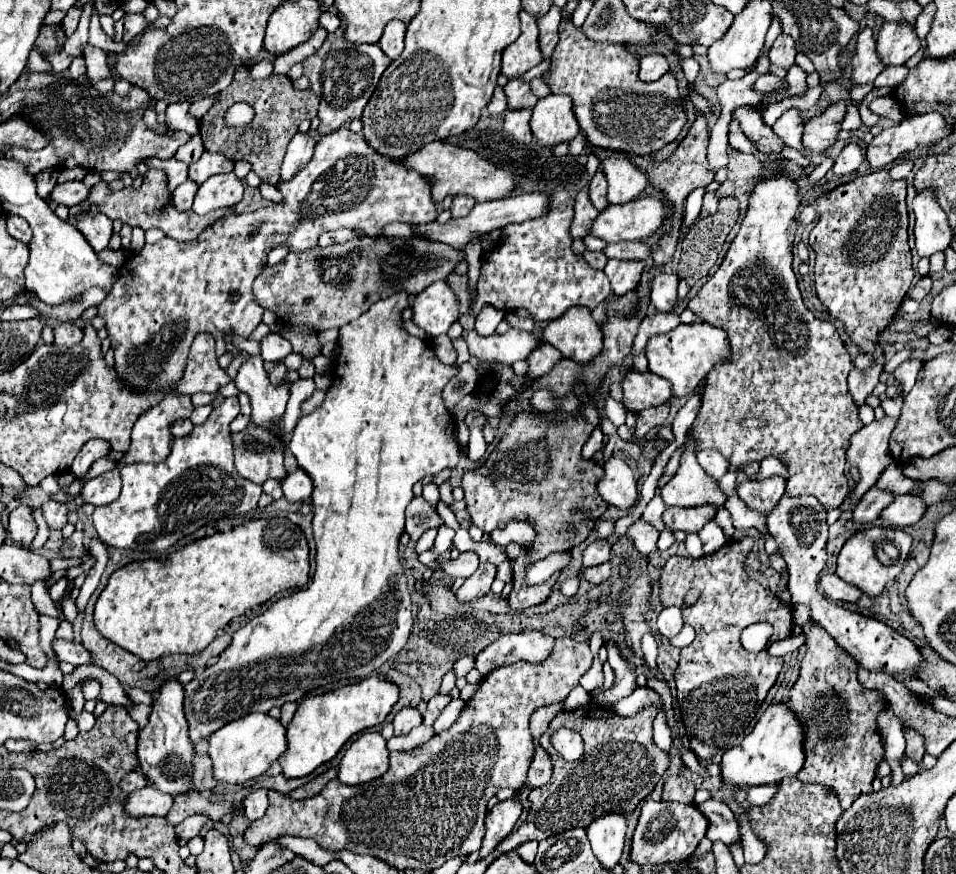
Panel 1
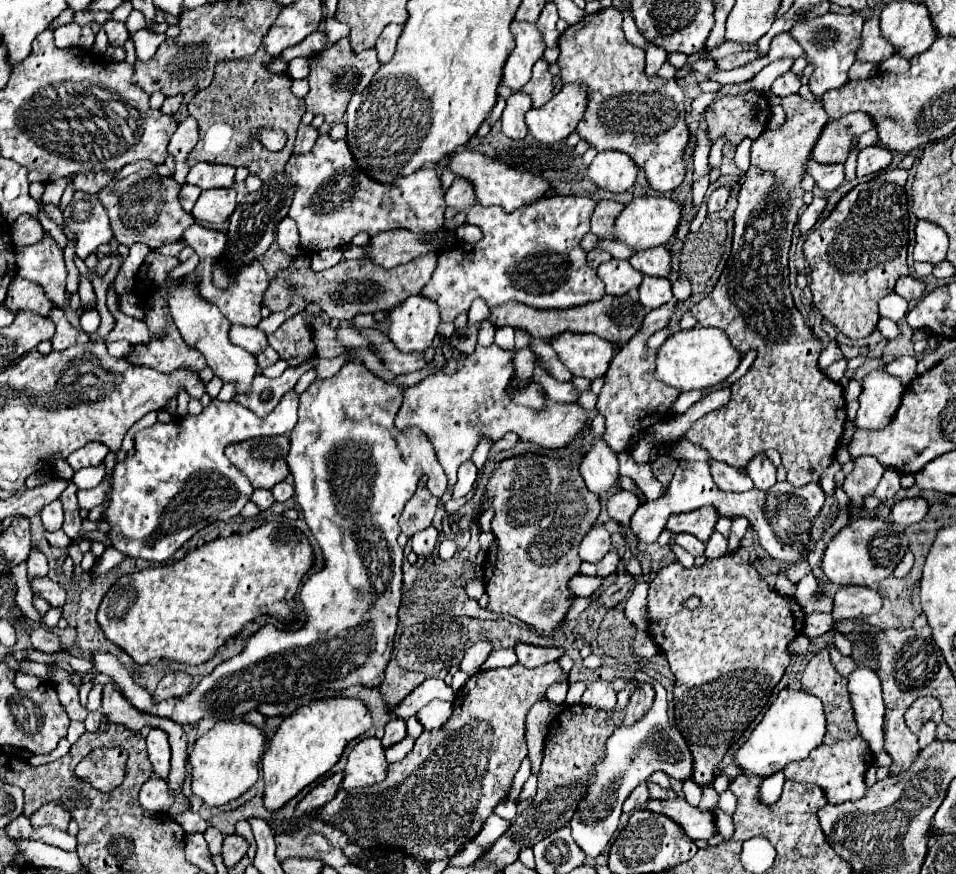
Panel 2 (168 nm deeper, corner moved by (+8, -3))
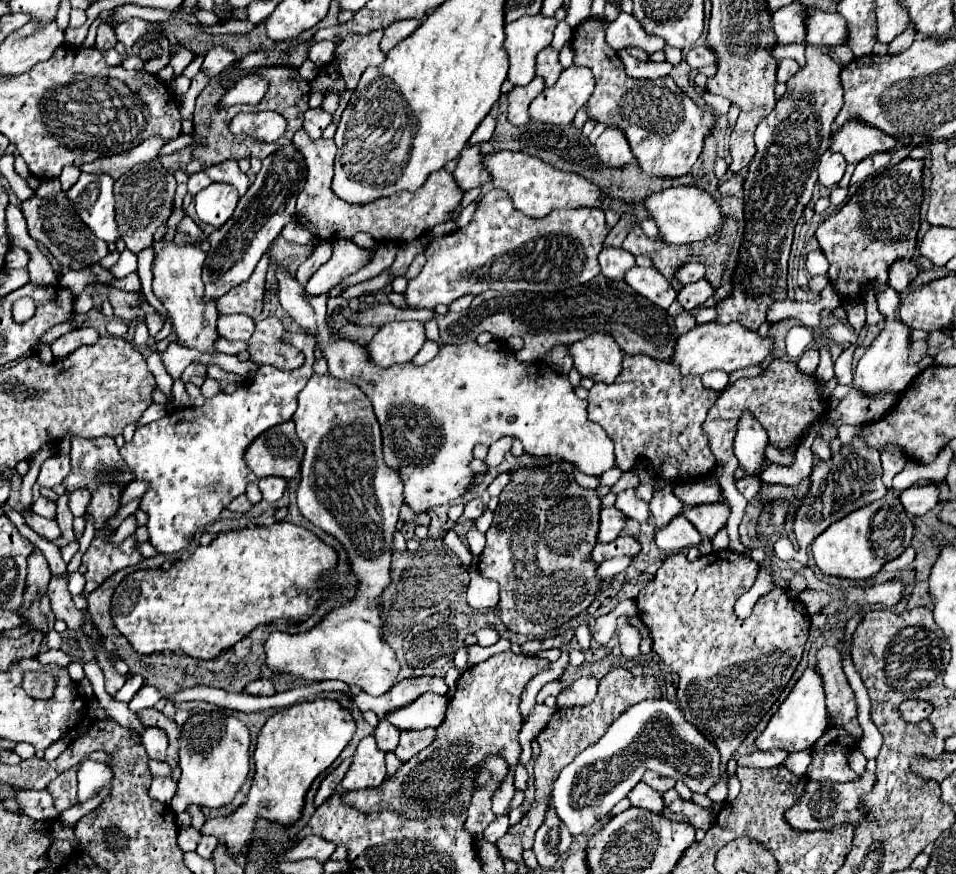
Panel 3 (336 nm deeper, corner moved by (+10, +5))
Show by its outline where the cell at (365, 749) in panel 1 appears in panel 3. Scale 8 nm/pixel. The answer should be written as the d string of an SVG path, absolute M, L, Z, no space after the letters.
M367 736L359 742L353 764L345 774L341 786L343 790L361 790L379 786L385 780L385 752L377 748L375 736Z

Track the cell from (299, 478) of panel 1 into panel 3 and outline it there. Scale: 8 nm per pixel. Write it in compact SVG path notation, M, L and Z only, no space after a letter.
M275 476L263 478L263 480L259 480L259 488L261 488L263 498L265 498L267 502L275 502L275 500L279 500L279 498L283 496L283 492L285 492L285 488L287 488L287 480L275 478Z

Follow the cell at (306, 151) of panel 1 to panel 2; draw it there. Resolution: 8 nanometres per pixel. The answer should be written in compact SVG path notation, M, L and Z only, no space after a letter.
M301 124L297 130L297 140L295 140L295 154L307 154L317 140L319 132L309 124Z

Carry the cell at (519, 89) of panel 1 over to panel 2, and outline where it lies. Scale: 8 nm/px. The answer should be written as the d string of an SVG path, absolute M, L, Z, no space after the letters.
M537 60L533 66L533 78L521 88L521 92L529 94L533 98L533 106L539 108L543 106L547 100L553 98L555 84L553 84L553 74L549 72L549 64L547 60Z

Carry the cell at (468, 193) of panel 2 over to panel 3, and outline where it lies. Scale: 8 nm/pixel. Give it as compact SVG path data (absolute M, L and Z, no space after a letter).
M465 146L463 148L463 152L459 156L457 170L453 172L453 178L455 178L461 192L479 188L489 182L489 174L485 172L481 158L483 158L483 154L479 152L479 146Z

